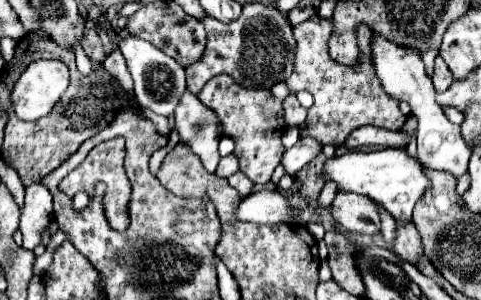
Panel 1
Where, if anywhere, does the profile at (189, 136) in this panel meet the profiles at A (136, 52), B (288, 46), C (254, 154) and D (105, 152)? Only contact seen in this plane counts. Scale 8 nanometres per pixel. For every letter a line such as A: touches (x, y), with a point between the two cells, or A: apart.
A: touches (179, 101)
B: touches (191, 91)
C: touches (207, 106)
D: apart

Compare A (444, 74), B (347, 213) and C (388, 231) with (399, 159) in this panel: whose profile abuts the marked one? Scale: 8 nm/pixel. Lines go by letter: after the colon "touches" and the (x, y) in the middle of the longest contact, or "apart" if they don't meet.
A: apart
B: touches (359, 193)
C: touches (387, 210)

